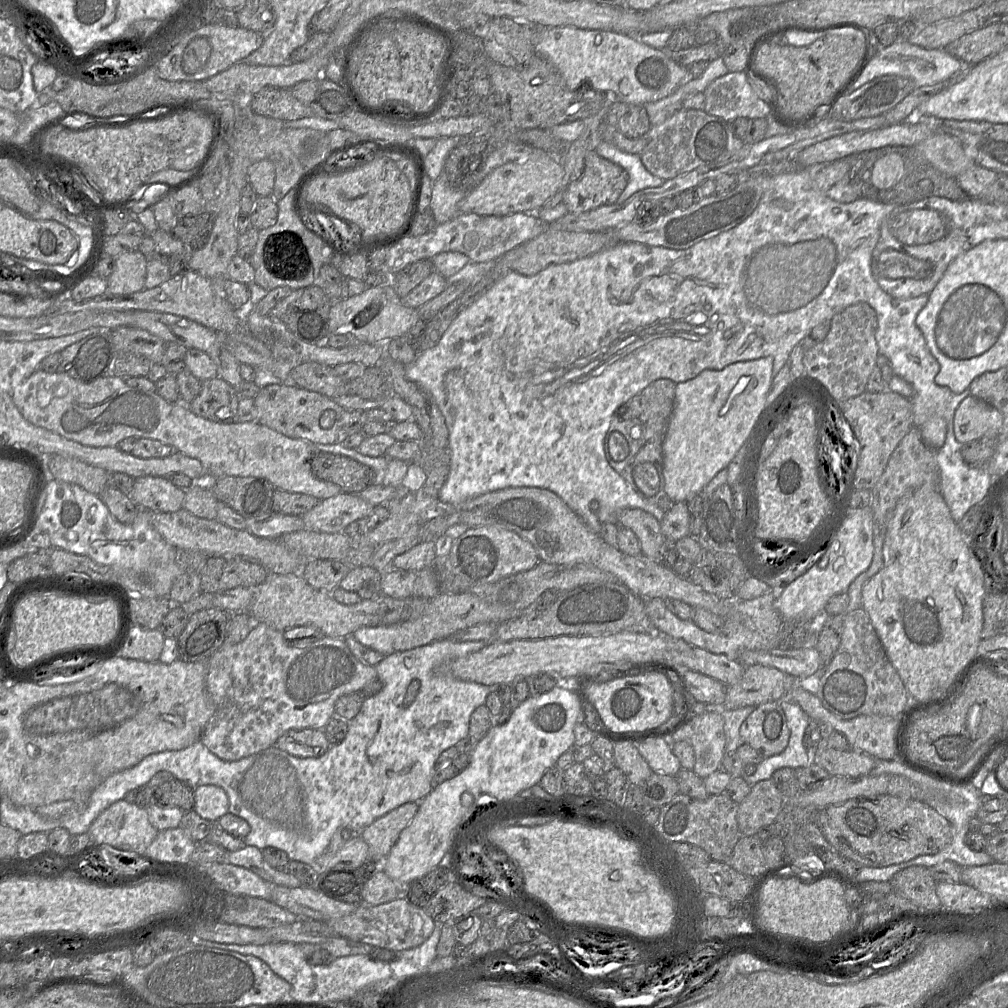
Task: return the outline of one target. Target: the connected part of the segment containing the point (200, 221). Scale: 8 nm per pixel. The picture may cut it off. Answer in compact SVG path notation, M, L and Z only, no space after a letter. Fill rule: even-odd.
M209 212L186 215L178 219L177 225L171 233L183 243L185 251L194 254L208 243L215 223L215 216Z

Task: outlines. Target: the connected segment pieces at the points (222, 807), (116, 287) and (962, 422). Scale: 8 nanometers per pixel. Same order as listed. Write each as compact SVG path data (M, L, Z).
M202 785L194 789L194 808L200 817L218 821L229 811L229 799L219 786Z
M140 250L128 251L115 258L115 267L107 279L108 293L130 295L145 288L147 259Z
M973 395L963 399L954 413L954 435L961 444L985 435L997 435L1002 424L1002 413Z

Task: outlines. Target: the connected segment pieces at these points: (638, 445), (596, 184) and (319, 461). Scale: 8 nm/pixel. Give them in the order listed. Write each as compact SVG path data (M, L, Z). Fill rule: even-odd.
M659 379L649 384L613 415L604 439L609 464L641 497L665 512L674 505L665 492L663 442L674 408L676 385L670 379Z
M590 150L580 177L568 184L563 203L568 213L579 214L599 206L616 203L628 182L626 171L619 165Z
M316 452L310 468L316 478L338 486L346 495L359 495L374 485L375 472L345 456Z

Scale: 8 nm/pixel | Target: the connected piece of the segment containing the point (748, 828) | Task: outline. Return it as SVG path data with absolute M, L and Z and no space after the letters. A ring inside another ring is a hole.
M772 778L757 782L738 804L737 821L741 834L757 834L762 827L776 820L785 804L786 798Z

